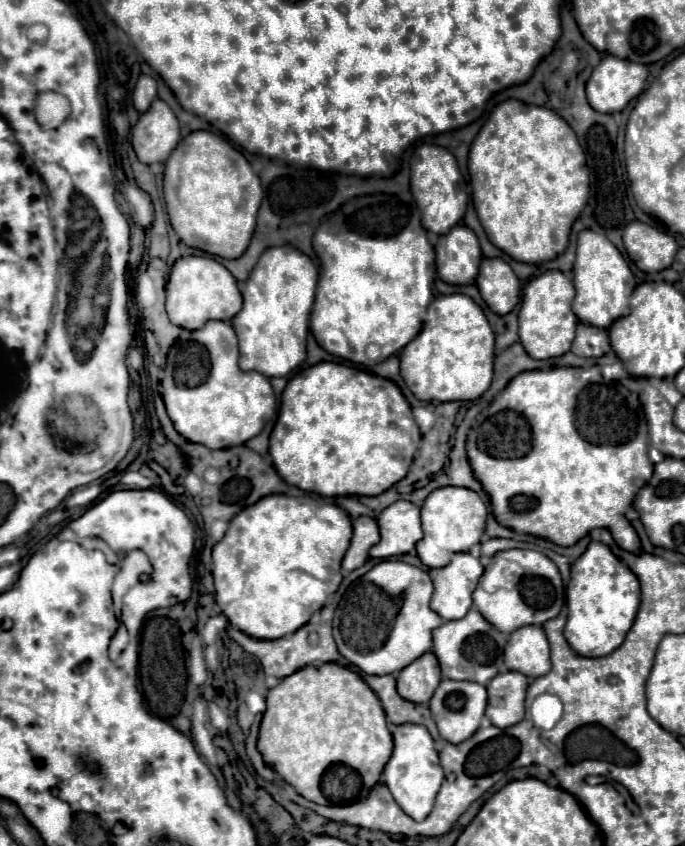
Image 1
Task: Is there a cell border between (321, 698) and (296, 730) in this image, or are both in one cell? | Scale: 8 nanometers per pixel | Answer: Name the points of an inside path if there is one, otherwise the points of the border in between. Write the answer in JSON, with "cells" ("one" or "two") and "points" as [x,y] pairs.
{"cells":"one","points":[[296,726]]}

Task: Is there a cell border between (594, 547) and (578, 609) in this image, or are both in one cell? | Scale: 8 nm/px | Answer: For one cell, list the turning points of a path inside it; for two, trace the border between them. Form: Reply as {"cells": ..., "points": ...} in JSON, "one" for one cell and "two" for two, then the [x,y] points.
{"cells":"one","points":[[581,565],[574,575]]}

